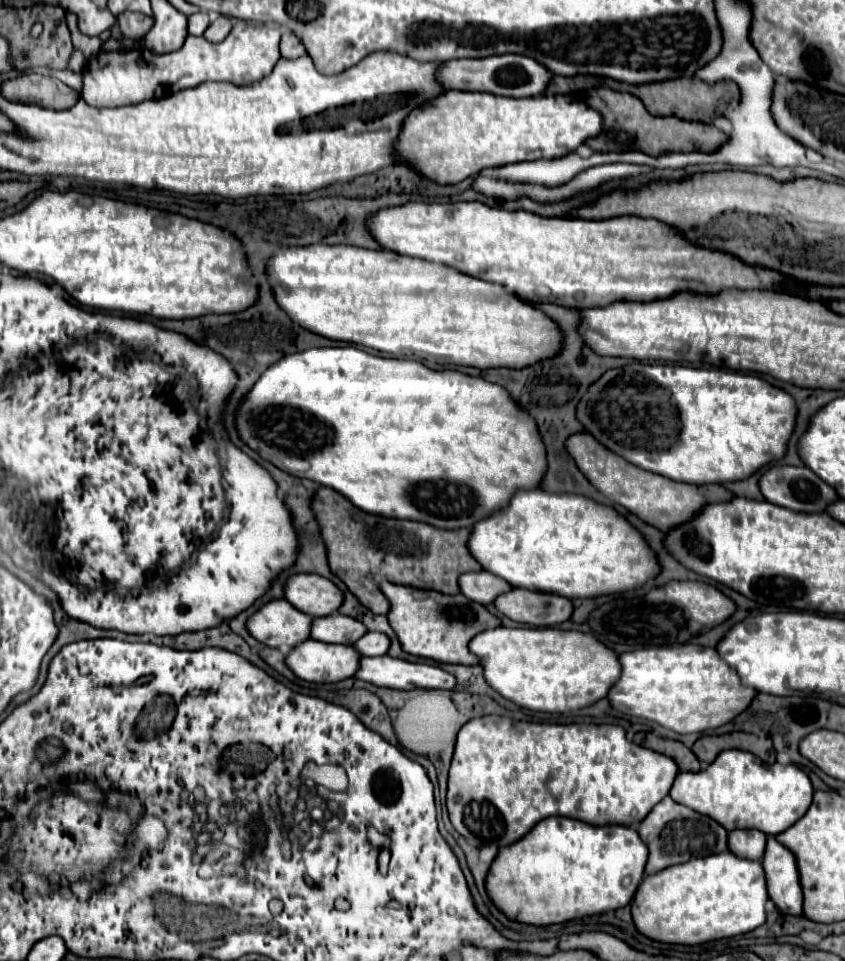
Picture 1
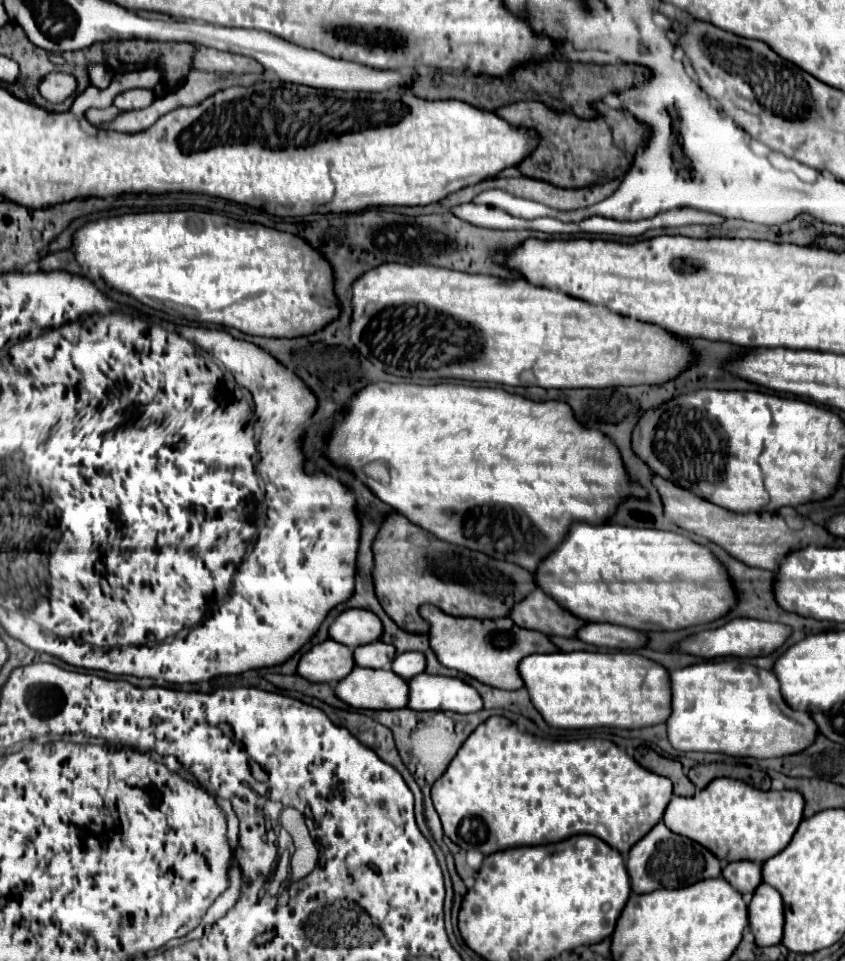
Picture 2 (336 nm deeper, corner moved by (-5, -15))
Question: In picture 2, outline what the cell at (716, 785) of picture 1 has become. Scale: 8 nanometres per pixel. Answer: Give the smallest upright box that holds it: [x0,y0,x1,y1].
[664,778,804,862]

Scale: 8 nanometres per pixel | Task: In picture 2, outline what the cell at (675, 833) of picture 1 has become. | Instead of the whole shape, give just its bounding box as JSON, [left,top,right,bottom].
[626,822,722,894]

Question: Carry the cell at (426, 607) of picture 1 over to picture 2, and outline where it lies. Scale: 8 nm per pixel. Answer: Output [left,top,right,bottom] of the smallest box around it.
[420,604,558,690]

